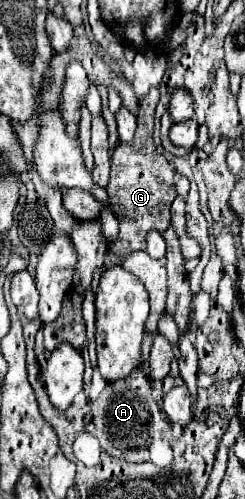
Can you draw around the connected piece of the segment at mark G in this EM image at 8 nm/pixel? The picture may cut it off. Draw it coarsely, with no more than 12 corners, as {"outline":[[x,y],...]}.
{"outline":[[160,91],[140,99],[132,143],[112,155],[114,253],[170,227],[174,167],[152,141]]}

